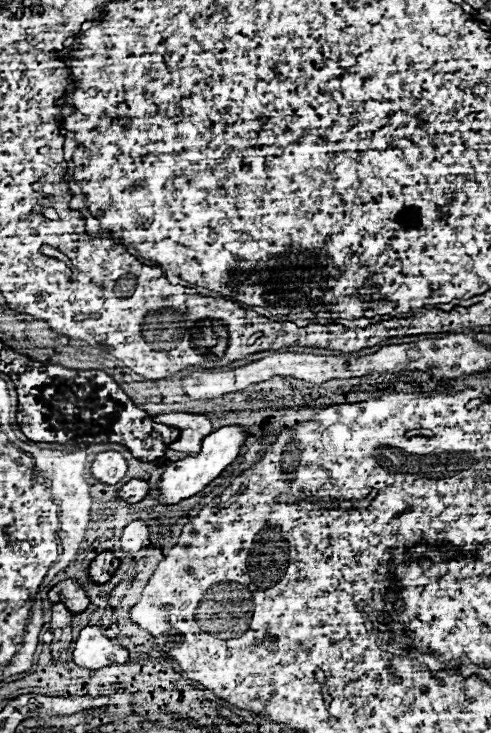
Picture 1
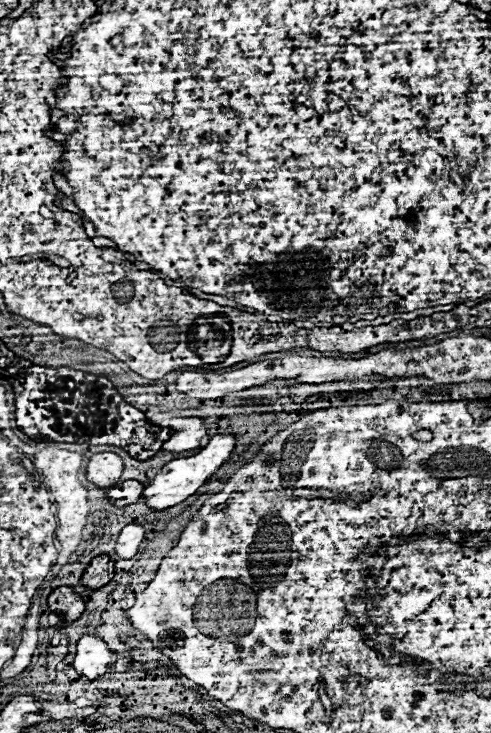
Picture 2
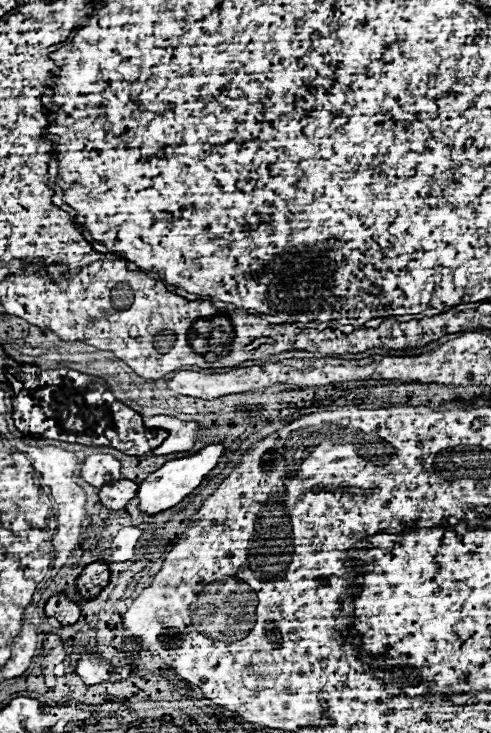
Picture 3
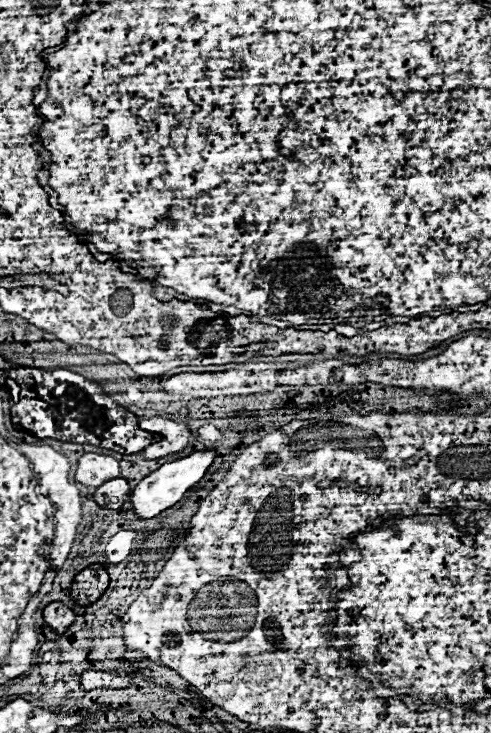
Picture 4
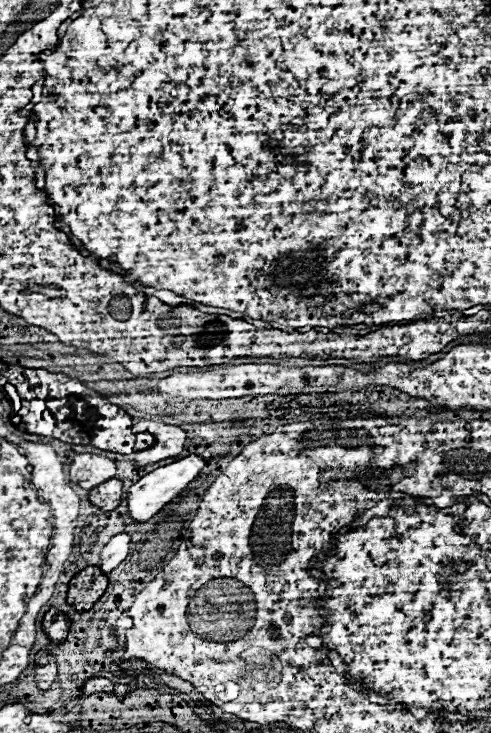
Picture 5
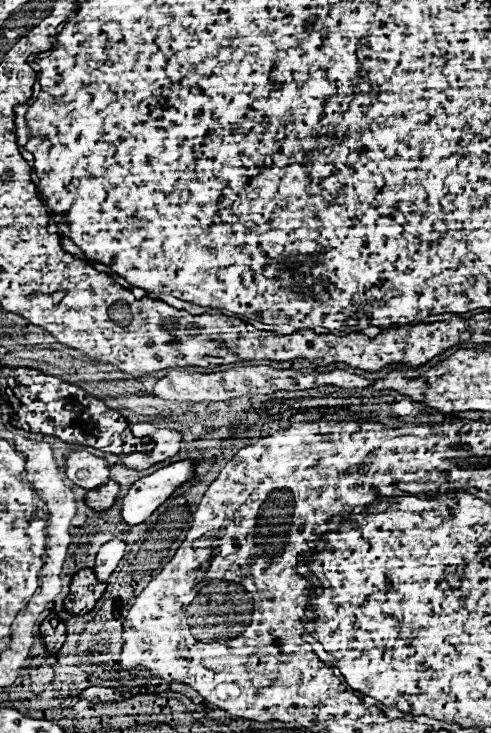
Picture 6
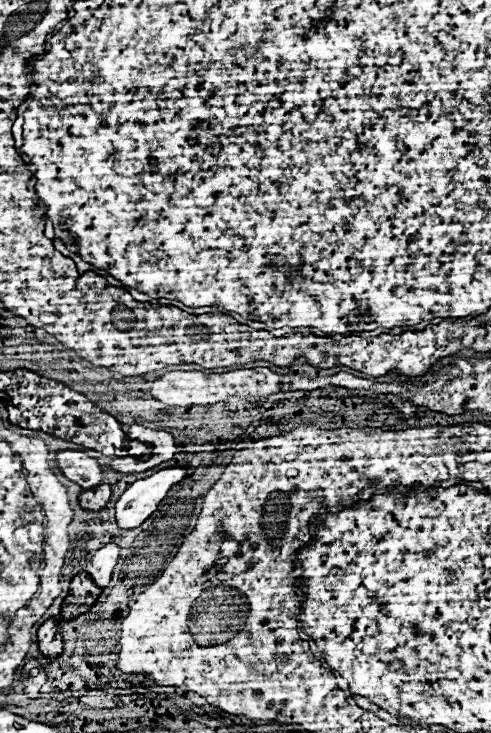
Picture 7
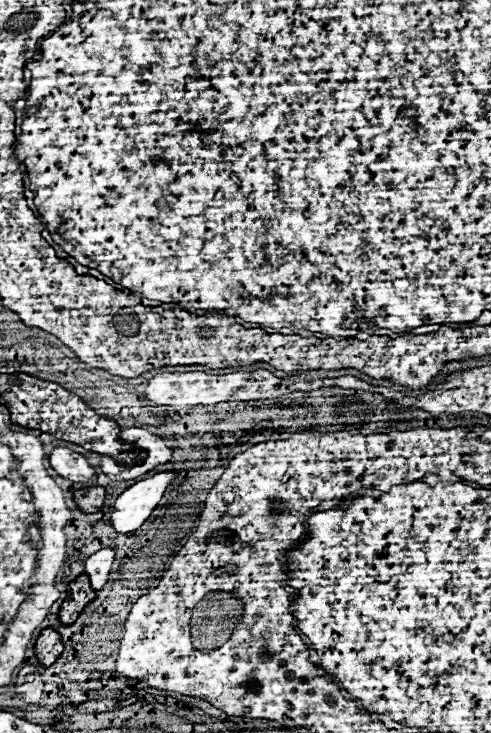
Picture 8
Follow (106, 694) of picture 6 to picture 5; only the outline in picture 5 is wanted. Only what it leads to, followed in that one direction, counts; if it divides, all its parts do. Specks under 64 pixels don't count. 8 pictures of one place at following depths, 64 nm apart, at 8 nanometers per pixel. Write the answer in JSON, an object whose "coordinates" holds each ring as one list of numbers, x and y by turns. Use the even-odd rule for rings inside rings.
{"coordinates":[[90,678,90,680,84,684,82,692,84,692,86,696,92,696,92,694,96,694,96,692,106,692,106,694,110,694,110,692,114,692,114,684,108,682,106,678]]}

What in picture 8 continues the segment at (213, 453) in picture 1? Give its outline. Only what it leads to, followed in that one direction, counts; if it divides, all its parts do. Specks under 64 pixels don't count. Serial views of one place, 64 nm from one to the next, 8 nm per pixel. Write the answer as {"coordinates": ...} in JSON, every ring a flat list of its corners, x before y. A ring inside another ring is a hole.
{"coordinates":[[160,472,124,490,112,506,112,514,110,514,112,528,118,534,130,534,138,530,148,520,152,510,158,506,166,486,174,478,176,478,174,472]]}

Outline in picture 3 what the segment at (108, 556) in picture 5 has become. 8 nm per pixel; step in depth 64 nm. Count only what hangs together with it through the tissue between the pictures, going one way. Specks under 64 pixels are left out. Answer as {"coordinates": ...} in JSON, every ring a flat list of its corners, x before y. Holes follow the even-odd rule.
{"coordinates":[[126,526,122,528,114,540,110,542,110,552,112,552,112,562,126,562,132,560,134,556,134,544,138,542,142,530,134,528,134,526]]}

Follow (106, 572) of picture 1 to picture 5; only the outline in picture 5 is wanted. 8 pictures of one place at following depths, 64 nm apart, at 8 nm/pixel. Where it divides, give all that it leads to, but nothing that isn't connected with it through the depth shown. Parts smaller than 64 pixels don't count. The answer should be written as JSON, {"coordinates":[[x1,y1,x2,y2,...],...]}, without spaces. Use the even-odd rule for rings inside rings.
{"coordinates":[[88,566,70,580,68,604,74,606,78,612,88,612,88,608,92,608,100,600,106,586,108,578,100,572,100,568]]}

